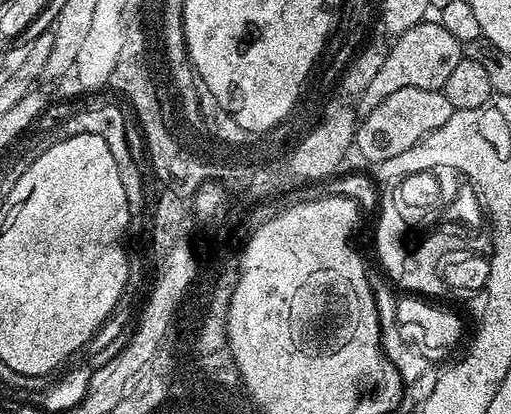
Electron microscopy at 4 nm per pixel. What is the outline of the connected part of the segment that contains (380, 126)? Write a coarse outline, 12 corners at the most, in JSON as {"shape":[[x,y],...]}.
{"shape":[[401,88],[361,119],[354,149],[398,156],[449,120],[442,89]]}

